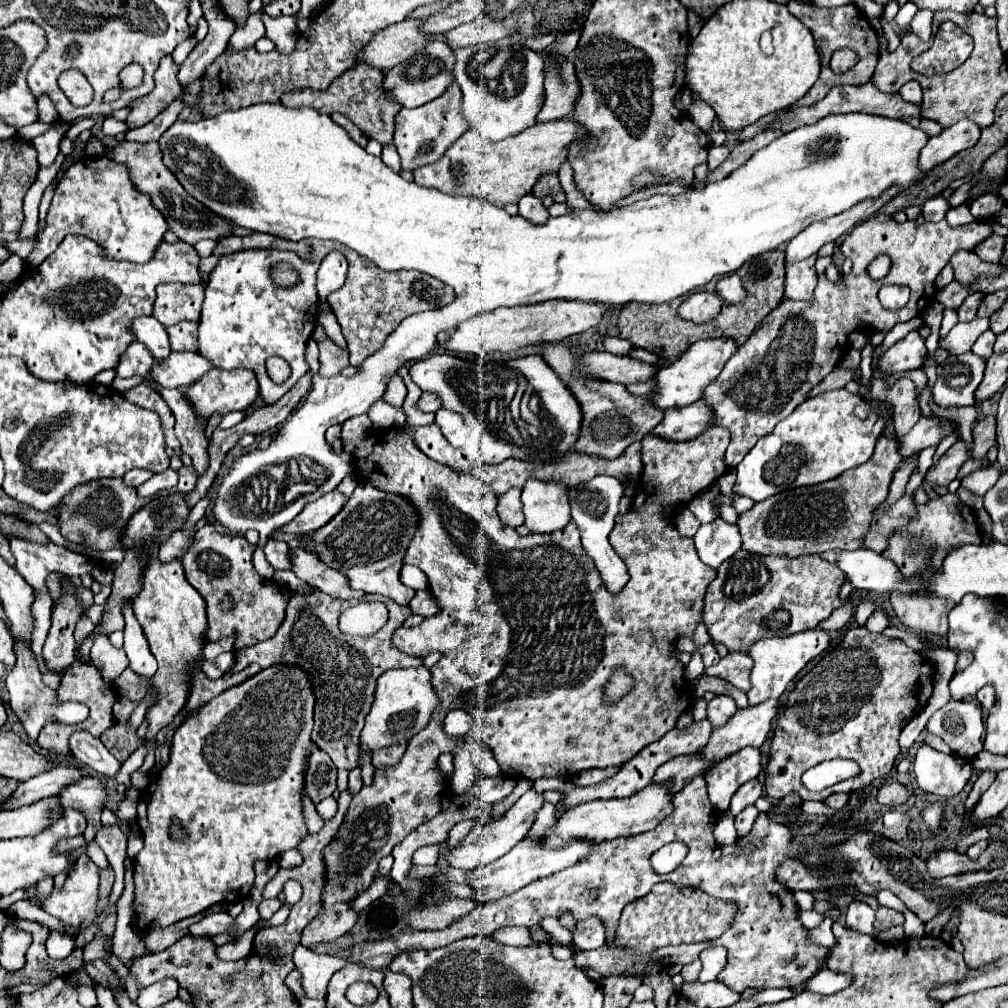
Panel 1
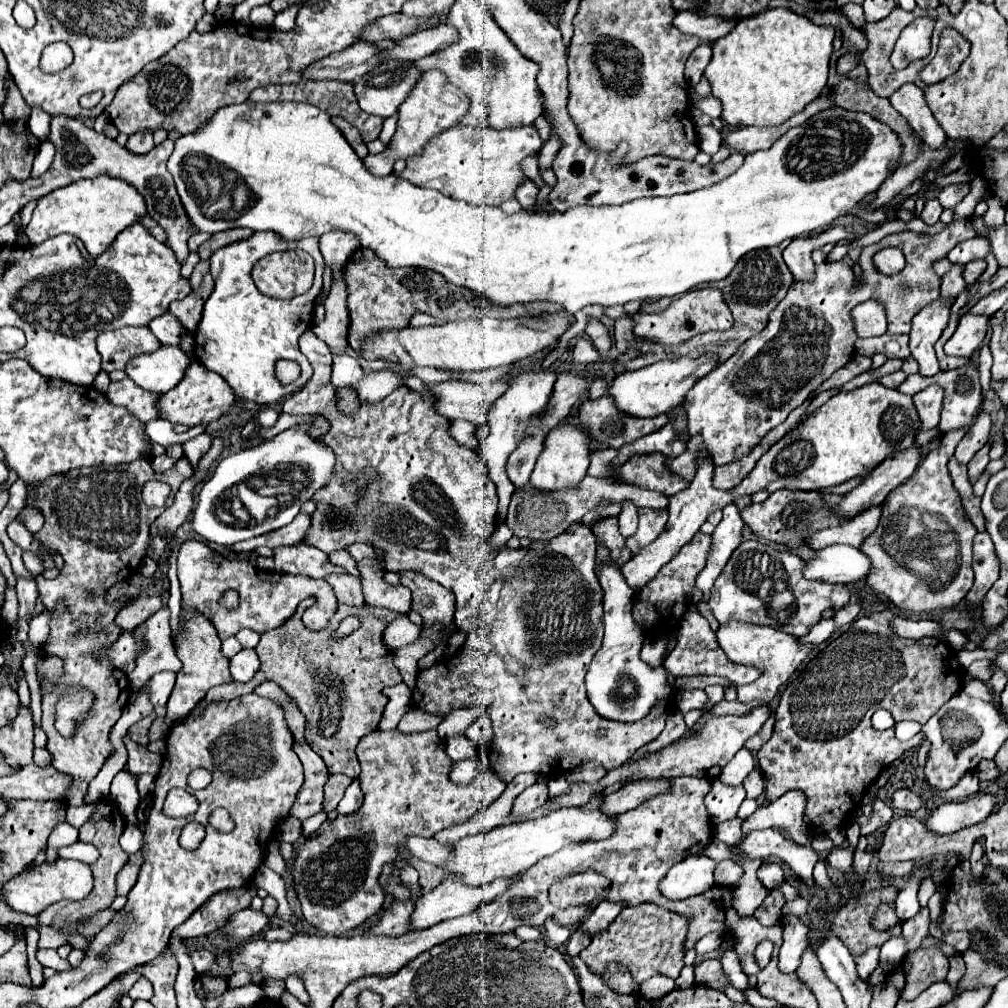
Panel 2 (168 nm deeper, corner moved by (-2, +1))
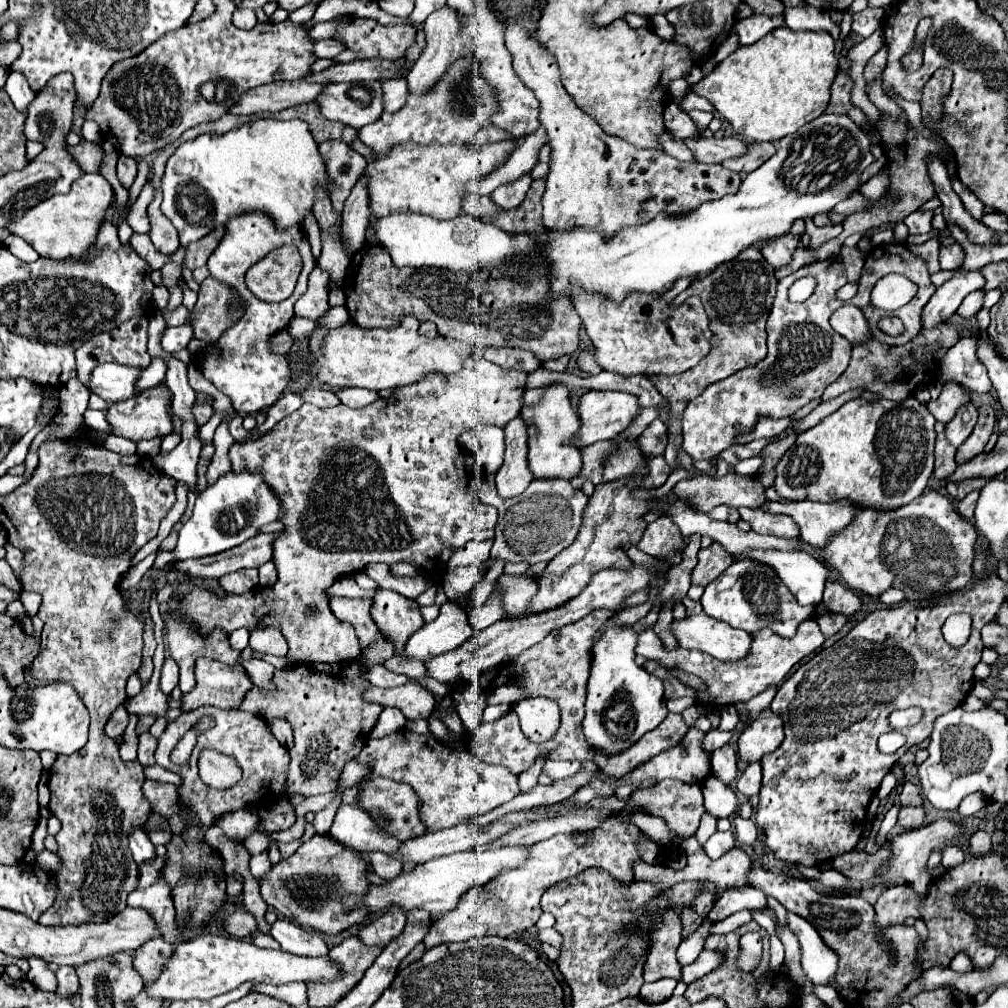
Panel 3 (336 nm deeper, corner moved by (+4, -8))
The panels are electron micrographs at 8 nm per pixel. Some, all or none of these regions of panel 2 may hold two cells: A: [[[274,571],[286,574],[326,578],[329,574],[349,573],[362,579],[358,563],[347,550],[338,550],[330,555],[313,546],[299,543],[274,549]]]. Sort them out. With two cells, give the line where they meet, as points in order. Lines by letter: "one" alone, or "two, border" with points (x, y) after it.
A: two, border (329, 555), (328, 557), (334, 563), (341, 565), (347, 572)

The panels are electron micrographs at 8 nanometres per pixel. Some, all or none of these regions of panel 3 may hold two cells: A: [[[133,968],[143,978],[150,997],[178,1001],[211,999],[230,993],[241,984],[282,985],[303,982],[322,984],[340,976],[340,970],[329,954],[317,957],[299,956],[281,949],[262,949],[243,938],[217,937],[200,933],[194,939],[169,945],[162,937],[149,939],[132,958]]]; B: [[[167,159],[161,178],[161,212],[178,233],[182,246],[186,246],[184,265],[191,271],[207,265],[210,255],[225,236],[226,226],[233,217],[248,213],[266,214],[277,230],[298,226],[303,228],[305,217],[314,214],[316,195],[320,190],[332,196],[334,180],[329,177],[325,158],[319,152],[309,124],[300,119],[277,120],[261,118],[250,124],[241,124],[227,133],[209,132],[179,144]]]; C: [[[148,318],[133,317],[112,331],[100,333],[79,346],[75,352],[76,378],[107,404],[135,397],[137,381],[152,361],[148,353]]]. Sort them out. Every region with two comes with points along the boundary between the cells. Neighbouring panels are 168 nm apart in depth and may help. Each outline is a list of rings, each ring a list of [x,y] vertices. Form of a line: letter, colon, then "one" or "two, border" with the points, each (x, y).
A: two, border (175, 946), (158, 976), (145, 985)
B: two, border (225, 228), (215, 228), (186, 246)
C: two, border (143, 368), (111, 362), (98, 364), (90, 373), (88, 385)

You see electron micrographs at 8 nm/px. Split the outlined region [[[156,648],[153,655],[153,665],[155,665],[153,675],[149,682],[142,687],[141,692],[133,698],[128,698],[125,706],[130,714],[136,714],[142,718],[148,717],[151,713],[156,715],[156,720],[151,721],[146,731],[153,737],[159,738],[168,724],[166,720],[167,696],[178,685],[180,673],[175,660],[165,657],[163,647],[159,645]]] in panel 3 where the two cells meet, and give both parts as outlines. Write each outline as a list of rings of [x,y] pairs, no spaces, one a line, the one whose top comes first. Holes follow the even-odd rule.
[[[161,645],[156,648],[153,655],[153,665],[155,665],[153,675],[151,675],[149,682],[142,687],[141,692],[133,698],[128,698],[125,706],[130,714],[136,714],[142,718],[148,717],[151,713],[156,715],[156,720],[151,721],[146,731],[151,733],[153,737],[159,738],[168,724],[166,720],[168,695],[165,695],[160,688],[161,670],[166,658],[165,653],[163,653]]]
[[[171,657],[165,658],[160,678],[160,688],[165,695],[171,694],[173,688],[178,685],[179,676],[179,669],[175,660]]]

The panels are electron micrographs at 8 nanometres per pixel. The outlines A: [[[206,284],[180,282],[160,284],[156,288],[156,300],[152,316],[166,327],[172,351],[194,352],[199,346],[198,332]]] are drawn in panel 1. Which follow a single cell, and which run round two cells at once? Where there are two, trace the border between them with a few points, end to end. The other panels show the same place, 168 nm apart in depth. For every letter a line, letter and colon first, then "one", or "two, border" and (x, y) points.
A: two, border (197, 321), (183, 319), (166, 328)

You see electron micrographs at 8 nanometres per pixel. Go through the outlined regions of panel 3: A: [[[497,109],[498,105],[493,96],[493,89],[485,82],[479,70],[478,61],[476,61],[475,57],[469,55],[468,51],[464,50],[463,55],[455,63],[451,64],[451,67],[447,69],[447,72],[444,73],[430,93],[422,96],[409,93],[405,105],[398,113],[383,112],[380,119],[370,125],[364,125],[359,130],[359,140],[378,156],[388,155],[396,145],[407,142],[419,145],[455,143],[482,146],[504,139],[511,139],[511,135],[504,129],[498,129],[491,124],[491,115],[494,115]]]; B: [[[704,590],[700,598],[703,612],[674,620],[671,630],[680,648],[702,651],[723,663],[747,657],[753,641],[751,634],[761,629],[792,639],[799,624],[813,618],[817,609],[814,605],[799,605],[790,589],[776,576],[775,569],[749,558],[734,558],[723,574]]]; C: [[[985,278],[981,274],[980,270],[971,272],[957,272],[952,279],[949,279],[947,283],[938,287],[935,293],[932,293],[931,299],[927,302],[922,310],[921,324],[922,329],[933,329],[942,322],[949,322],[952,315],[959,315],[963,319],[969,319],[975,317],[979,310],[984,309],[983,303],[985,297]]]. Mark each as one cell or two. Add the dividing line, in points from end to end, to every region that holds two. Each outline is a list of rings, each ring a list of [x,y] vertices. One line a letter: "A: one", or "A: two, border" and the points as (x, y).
A: one
B: two, border (703, 612), (727, 622), (751, 633)
C: two, border (983, 290), (977, 289), (972, 291), (960, 303), (956, 312)

